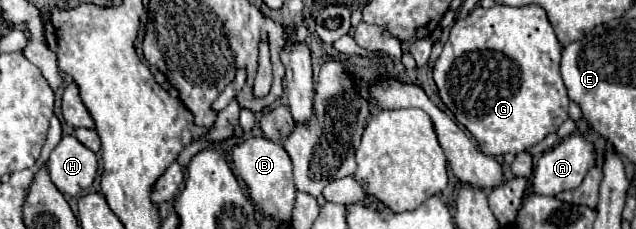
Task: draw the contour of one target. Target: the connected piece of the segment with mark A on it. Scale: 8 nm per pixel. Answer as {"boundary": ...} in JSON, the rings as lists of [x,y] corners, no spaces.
{"boundary":[[[570,135],[538,159],[536,169],[534,169],[534,177],[532,177],[532,189],[536,195],[552,195],[552,197],[562,191],[576,189],[582,183],[588,169],[596,163],[598,163],[598,153],[592,147],[592,143],[588,143],[582,135]]]}

